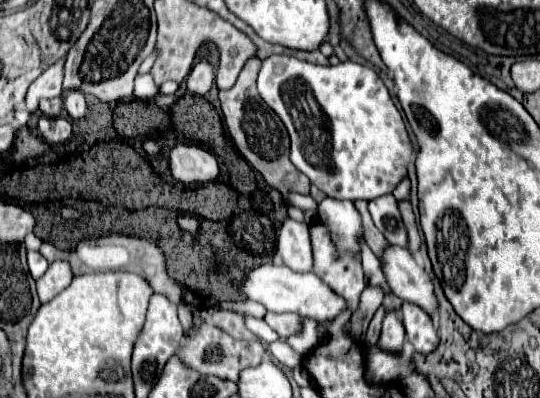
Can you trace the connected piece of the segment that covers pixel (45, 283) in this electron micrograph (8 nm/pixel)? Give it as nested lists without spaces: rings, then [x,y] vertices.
[[[53,261],[49,265],[49,269],[45,271],[43,277],[37,279],[37,293],[41,303],[51,301],[53,297],[57,297],[65,287],[69,287],[69,283],[73,281],[73,271],[71,265],[67,261]]]

